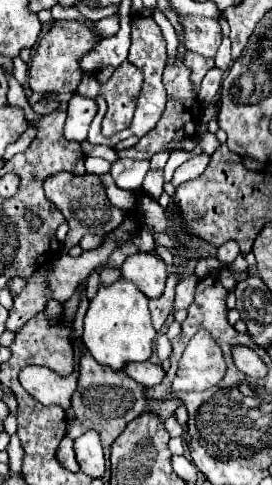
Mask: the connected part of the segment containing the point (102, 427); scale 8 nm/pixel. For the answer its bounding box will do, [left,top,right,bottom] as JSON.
[68,352,182,448]

